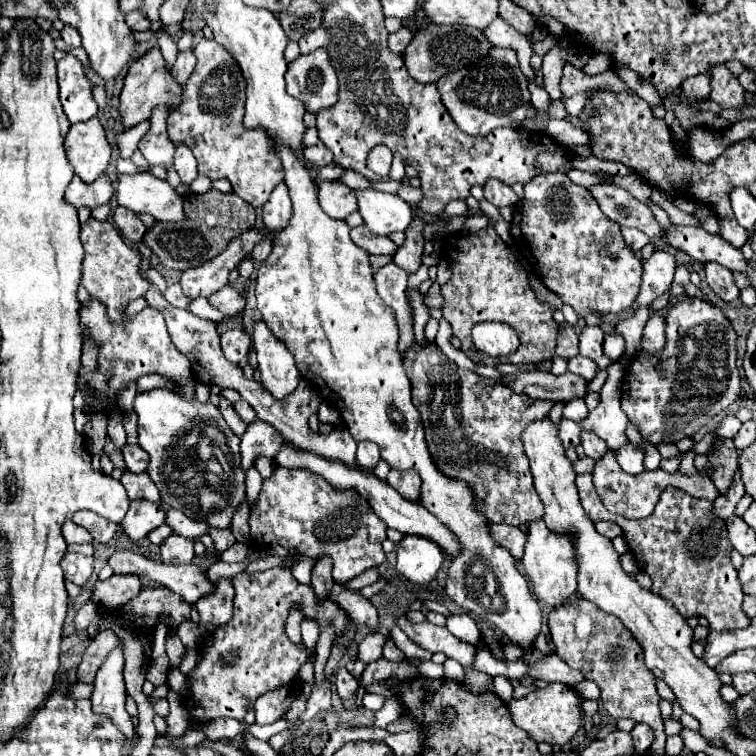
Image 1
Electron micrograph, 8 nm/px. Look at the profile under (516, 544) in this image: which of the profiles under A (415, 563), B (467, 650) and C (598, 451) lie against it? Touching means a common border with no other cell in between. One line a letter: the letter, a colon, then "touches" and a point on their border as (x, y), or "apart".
A: apart
B: apart
C: apart

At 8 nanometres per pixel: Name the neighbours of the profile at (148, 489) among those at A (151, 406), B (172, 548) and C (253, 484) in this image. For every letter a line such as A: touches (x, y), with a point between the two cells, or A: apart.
A: touches (155, 485)
B: apart
C: apart

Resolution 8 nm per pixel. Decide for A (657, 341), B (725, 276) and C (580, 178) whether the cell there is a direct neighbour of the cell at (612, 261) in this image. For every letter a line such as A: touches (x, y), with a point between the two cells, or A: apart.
A: apart
B: apart
C: touches (576, 183)

